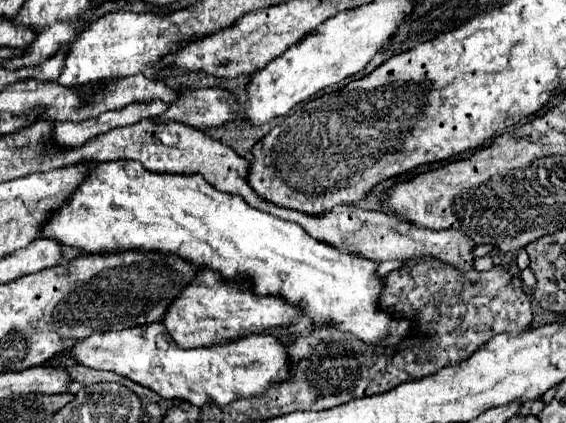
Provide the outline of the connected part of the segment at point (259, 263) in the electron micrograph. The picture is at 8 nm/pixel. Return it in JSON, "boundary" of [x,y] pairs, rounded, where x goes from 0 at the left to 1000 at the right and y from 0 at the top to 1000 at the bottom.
{"boundary":[[[233,378],[173,383],[163,392],[148,435],[78,530],[74,558],[102,563],[102,572],[134,582],[155,600],[194,600],[237,586],[254,596],[279,591],[286,600],[314,600],[350,629],[367,629],[399,662],[438,652],[438,662],[449,667],[452,695],[495,695],[516,719],[534,714],[541,742],[551,747],[562,771],[590,766],[608,785],[629,790],[647,813],[700,818],[728,780],[728,761],[717,761],[717,752],[696,752],[668,728],[678,657],[664,652],[664,624],[657,615],[562,572],[534,534],[459,501],[438,487],[424,463],[382,449],[357,416],[272,411]]]}

